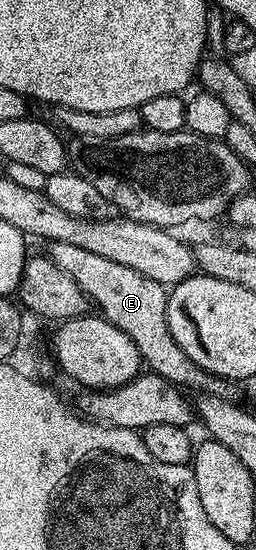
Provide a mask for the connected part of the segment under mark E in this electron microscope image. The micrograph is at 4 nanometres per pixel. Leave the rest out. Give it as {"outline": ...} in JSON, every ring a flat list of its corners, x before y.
{"outline":[[53,242,47,247,46,254,82,288,89,303,98,309,99,317,104,318,118,332,126,332,130,340,134,340,134,348,138,348,140,361,151,373,170,380,176,386,187,391,203,392,222,396,222,400,233,400,237,397,235,381,220,378,216,374,208,374,201,366,194,364,182,348,178,348,178,340,170,336,168,323,168,290,158,280,150,280,150,276,142,276,142,272,134,272,134,268,126,268,126,264,117,264,114,260,106,260,106,256,98,256,98,252,86,252,86,248,77,248,74,244]]}

